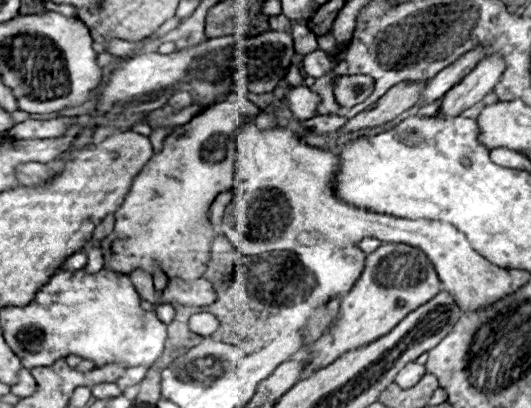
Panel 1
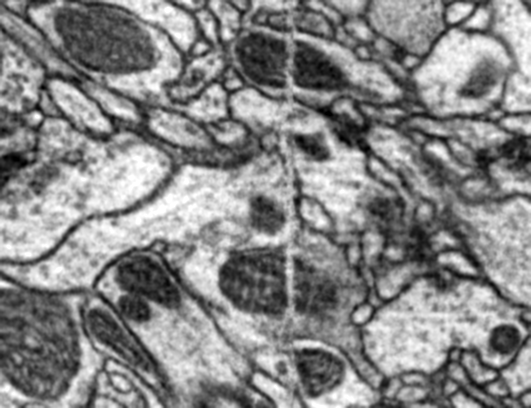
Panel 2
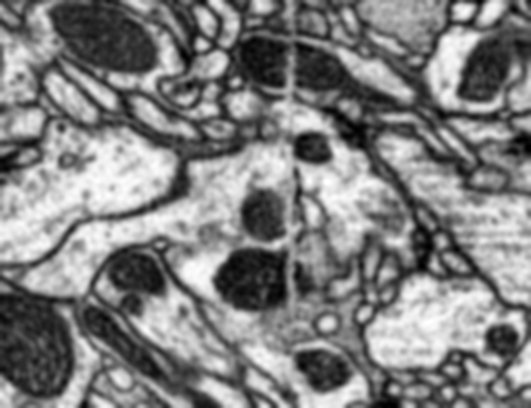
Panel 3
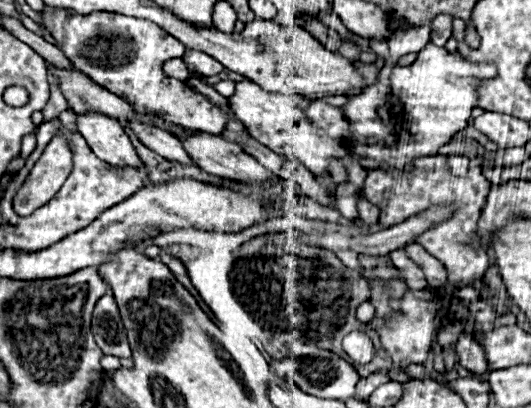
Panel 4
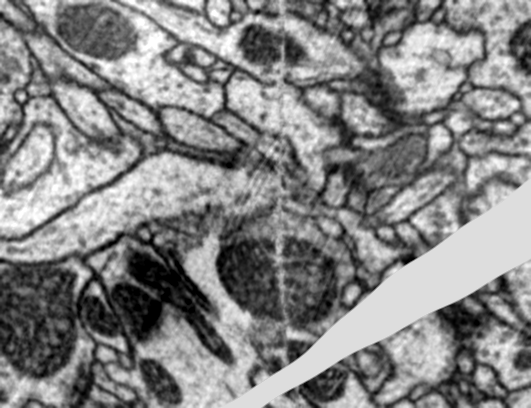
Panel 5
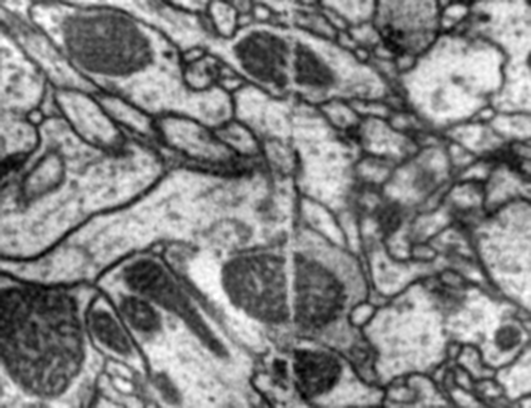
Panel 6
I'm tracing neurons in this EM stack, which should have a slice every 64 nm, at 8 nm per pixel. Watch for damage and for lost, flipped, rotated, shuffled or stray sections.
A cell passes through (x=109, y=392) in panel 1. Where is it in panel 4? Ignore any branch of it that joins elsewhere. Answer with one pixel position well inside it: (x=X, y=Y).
(x=390, y=394)

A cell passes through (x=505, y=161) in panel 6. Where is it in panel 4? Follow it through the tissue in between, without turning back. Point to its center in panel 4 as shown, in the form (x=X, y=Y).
(x=518, y=198)

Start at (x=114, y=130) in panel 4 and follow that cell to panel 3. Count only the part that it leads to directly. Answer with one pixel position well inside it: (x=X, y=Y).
(x=64, y=93)

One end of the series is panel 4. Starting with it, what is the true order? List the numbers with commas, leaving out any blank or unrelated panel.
4, 5, 6, 2, 3, 1

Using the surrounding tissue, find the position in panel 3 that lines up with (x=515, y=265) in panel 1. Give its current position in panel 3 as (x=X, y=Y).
(x=15, y=265)

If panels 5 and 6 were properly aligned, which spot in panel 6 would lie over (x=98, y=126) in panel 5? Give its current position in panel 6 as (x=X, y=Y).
(x=111, y=145)

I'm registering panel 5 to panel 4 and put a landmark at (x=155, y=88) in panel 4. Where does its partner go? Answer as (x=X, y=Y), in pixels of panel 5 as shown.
(x=146, y=75)

